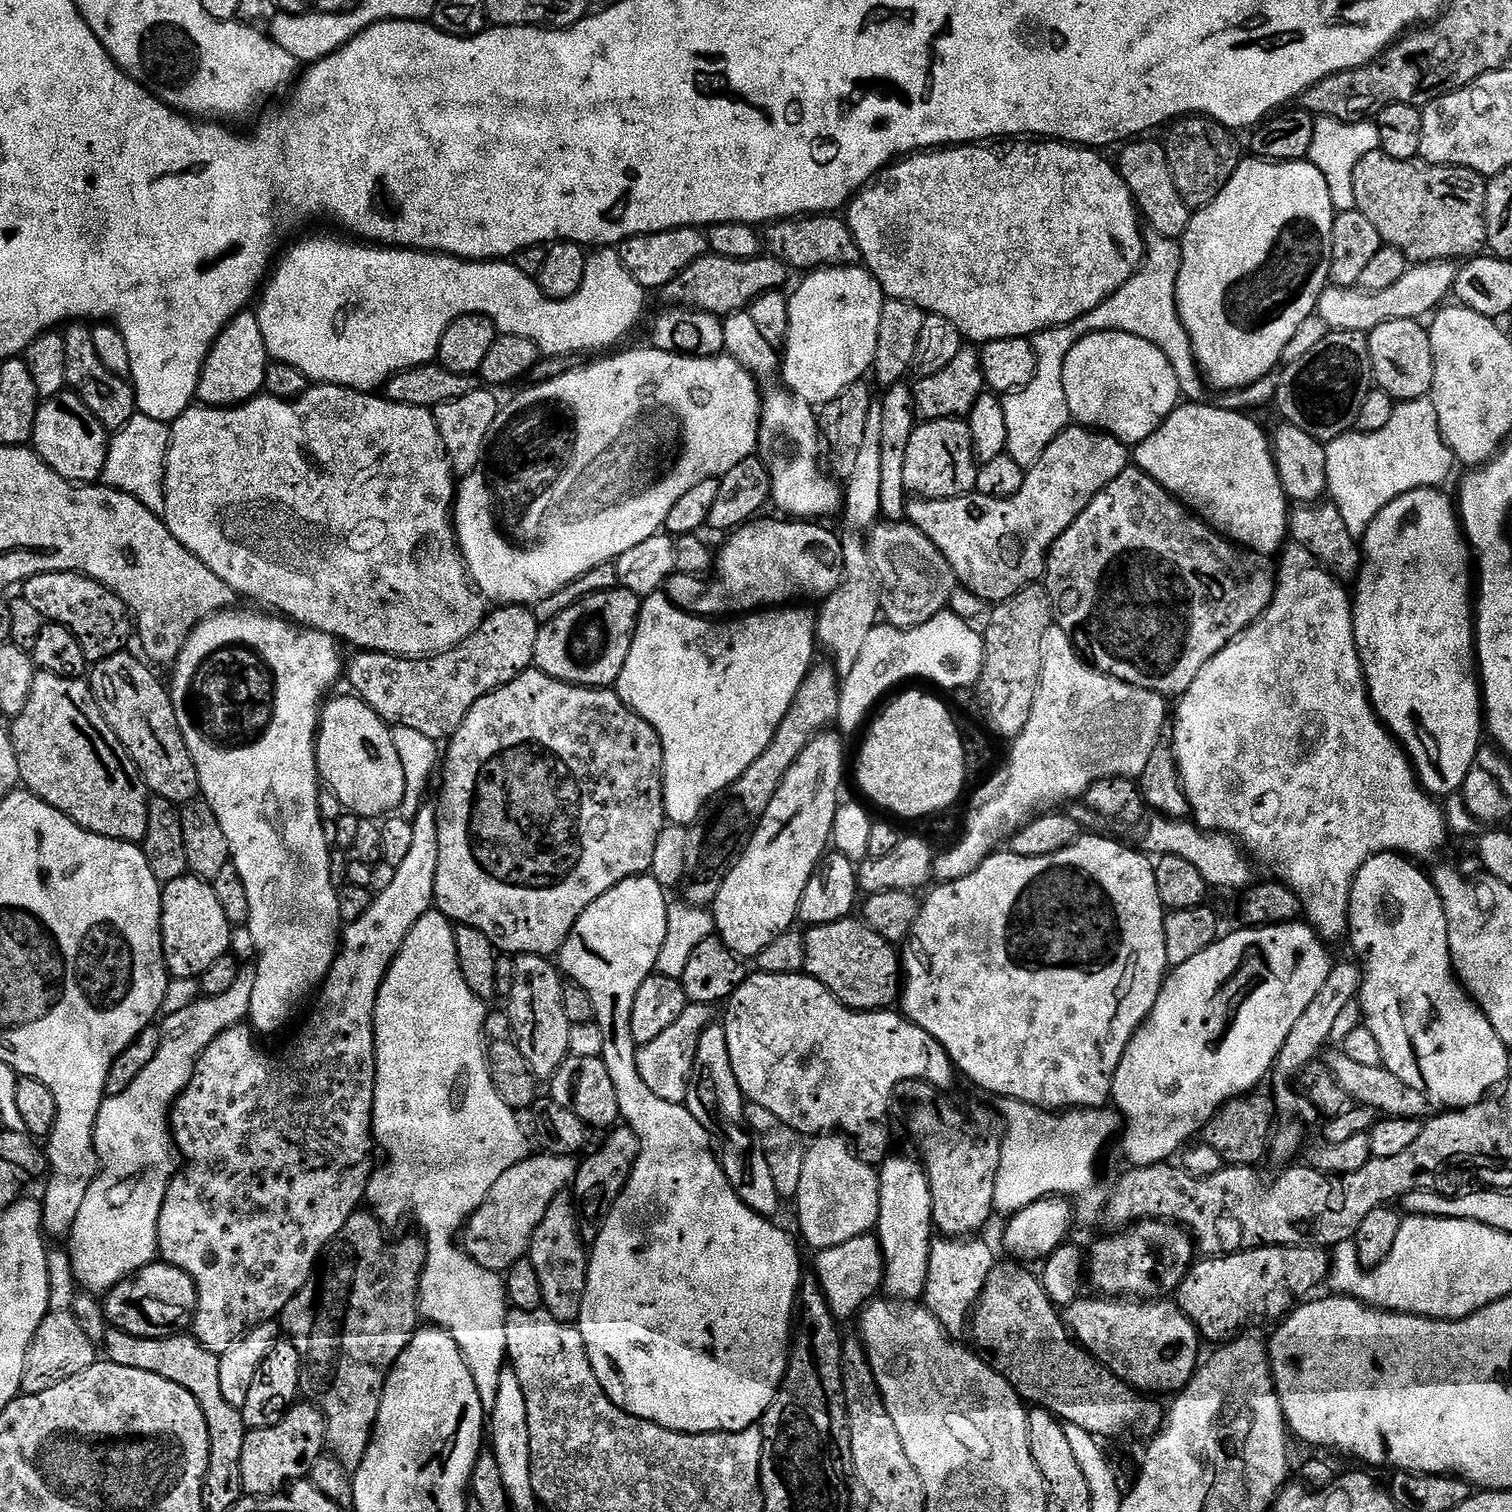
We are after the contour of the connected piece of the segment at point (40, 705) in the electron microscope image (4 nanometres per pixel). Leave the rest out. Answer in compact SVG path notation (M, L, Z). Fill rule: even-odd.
M37 671L28 688L24 709L10 724L14 754L18 754L21 785L42 802L66 814L80 828L111 840L140 844L146 834L150 793L138 766L110 730L87 679L67 680L49 672Z

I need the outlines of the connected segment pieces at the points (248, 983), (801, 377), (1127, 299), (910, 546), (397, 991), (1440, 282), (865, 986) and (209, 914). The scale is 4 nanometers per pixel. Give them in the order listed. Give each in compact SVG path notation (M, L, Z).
M252 966L241 967L238 978L230 985L230 990L217 996L204 996L194 1001L186 1009L172 1015L165 1015L162 1023L162 1035L158 1054L154 1054L154 1062L134 1078L134 1083L122 1094L105 1098L98 1110L96 1119L96 1158L98 1171L90 1182L90 1190L86 1190L86 1198L82 1201L82 1210L78 1210L78 1218L74 1218L74 1226L70 1236L75 1238L76 1244L70 1240L66 1244L66 1252L49 1249L47 1256L47 1278L50 1287L49 1309L53 1312L67 1312L73 1309L73 1300L78 1291L76 1280L81 1289L93 1294L106 1294L120 1280L145 1268L157 1259L156 1223L164 1205L168 1182L174 1175L172 1156L174 1160L174 1141L170 1127L172 1105L186 1090L190 1078L196 1069L196 1063L201 1054L228 1028L248 1020L250 998L254 998L254 982L256 970Z
M863 266L818 268L803 278L796 293L788 296L790 326L782 345L782 384L799 400L823 406L869 375L886 297L880 283Z
M1149 235L1146 240L1146 255L1140 270L1136 272L1106 302L1102 302L1085 316L1080 316L1072 324L1062 324L1059 328L1047 328L1031 337L1032 349L1036 355L1034 378L1019 392L1009 392L1003 397L1008 431L1007 455L1014 458L1026 470L1058 438L1058 434L1069 427L1072 411L1066 402L1066 386L1062 386L1062 370L1066 366L1066 354L1083 336L1092 332L1125 332L1138 338L1146 338L1174 366L1174 375L1178 377L1178 386L1182 396L1188 402L1200 402L1205 399L1206 381L1196 365L1196 356L1192 352L1186 330L1180 321L1176 309L1176 283L1178 270L1182 266L1180 244L1168 240L1165 236Z
M880 522L867 533L868 557L876 571L882 595L878 608L893 628L917 628L949 607L958 581L950 562L918 530L907 522Z
M433 910L422 914L410 930L410 934L404 939L404 945L398 950L394 962L388 968L386 978L378 990L376 999L376 1013L374 1014L374 1026L376 1027L376 1085L374 1086L374 1110L372 1111L372 1134L377 1149L384 1151L384 1161L375 1165L374 1171L368 1177L368 1191L366 1204L374 1213L381 1225L400 1224L407 1216L413 1216L420 1223L419 1231L428 1245L428 1257L423 1274L420 1275L420 1315L425 1321L431 1322L437 1328L443 1328L458 1342L458 1350L462 1358L466 1358L466 1366L474 1378L474 1386L478 1386L478 1398L482 1398L482 1406L485 1410L491 1410L494 1406L494 1397L498 1394L498 1378L501 1370L506 1366L506 1326L508 1325L508 1313L510 1305L508 1295L504 1289L504 1278L499 1272L491 1272L478 1262L474 1262L464 1253L463 1247L458 1243L458 1233L468 1223L470 1217L476 1213L478 1206L486 1202L486 1194L520 1160L529 1155L530 1149L524 1145L524 1128L520 1125L517 1109L506 1106L502 1102L502 1094L492 1081L492 1075L488 1069L488 1053L484 1042L484 1018L486 1015L485 1001L479 1000L466 986L466 978L462 978L462 970L458 966L458 950L456 949L456 928L453 921L443 916L439 910Z
M1432 260L1429 264L1416 264L1409 267L1408 272L1402 274L1398 282L1394 282L1394 286L1378 292L1366 292L1359 287L1329 286L1321 294L1316 310L1320 321L1334 332L1367 334L1374 330L1374 326L1382 326L1382 322L1420 320L1424 315L1427 317L1435 313L1447 301L1444 299L1452 292L1456 269L1457 265L1451 260Z
M849 918L818 924L803 933L806 946L804 972L812 976L847 1008L856 1012L879 1012L897 1003L902 992L902 960L897 949L886 938L874 934L863 919Z
M189 874L163 885L160 894L158 941L164 951L164 967L168 969L169 977L195 980L216 959L229 955L233 927L209 881Z

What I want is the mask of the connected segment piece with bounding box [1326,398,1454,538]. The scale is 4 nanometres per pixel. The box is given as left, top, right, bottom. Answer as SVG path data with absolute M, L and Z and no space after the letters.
M1431 399L1397 403L1394 418L1377 432L1351 431L1346 436L1327 441L1327 495L1342 514L1346 530L1362 538L1378 514L1394 498L1419 488L1435 488L1452 472L1454 457L1440 433L1438 414Z

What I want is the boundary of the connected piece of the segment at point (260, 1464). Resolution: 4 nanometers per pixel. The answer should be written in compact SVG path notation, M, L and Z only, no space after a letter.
M297 1402L278 1426L253 1428L242 1446L242 1482L249 1497L281 1495L289 1486L307 1481L314 1462L325 1455L324 1415L313 1404Z

